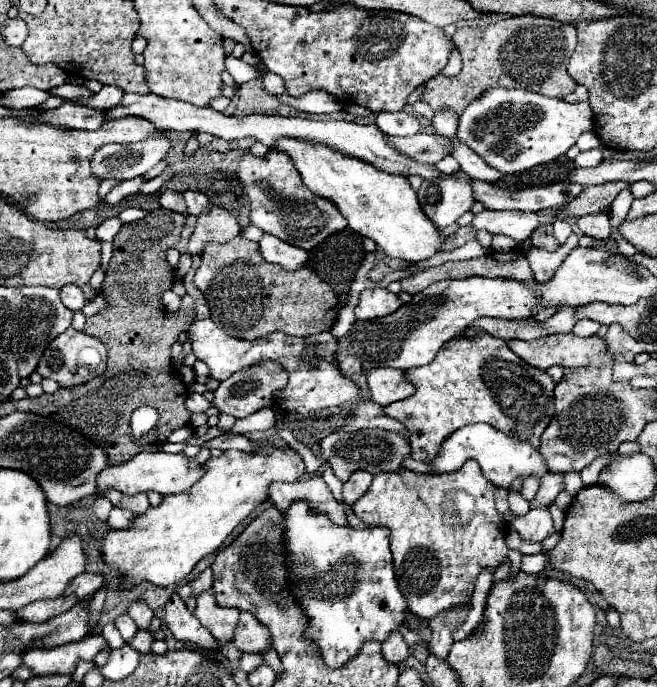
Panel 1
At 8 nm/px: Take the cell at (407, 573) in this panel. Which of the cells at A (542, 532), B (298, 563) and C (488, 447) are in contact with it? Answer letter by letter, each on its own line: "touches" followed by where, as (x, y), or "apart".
A: touches (506, 521)
B: touches (392, 563)
C: touches (463, 464)

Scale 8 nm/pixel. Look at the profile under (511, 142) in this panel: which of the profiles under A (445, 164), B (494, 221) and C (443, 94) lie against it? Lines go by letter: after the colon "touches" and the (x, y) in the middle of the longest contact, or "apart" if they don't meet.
A: apart
B: apart
C: touches (511, 88)

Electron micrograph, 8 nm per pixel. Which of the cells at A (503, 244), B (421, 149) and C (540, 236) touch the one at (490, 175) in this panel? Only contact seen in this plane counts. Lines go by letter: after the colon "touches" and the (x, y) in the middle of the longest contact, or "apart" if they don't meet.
A: apart
B: touches (450, 144)
C: apart

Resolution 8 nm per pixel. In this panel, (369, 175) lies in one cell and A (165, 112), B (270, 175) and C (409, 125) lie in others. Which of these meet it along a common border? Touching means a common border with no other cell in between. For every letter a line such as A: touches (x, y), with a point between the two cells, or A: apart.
A: touches (341, 154)
B: touches (309, 188)
C: apart

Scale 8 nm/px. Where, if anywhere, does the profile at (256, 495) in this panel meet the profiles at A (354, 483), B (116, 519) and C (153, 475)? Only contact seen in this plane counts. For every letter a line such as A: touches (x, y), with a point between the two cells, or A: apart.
A: apart
B: touches (124, 528)
C: touches (191, 485)

